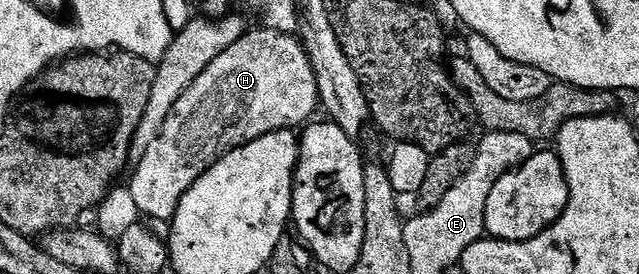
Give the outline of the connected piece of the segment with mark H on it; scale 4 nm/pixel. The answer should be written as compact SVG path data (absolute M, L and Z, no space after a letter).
M265 27L251 28L236 43L232 43L232 47L228 47L228 51L224 51L224 55L220 55L220 59L212 59L212 63L202 72L200 76L192 83L192 87L188 87L188 91L184 91L184 95L180 95L180 99L176 103L176 107L172 107L172 115L168 115L168 119L164 123L164 131L152 142L152 147L148 147L148 151L144 151L144 159L138 161L133 168L134 178L128 182L132 196L136 199L136 207L139 208L143 218L150 217L151 222L156 221L173 221L176 215L176 207L180 203L180 199L184 199L184 195L188 191L188 187L192 187L192 183L196 183L196 179L200 179L200 175L204 175L204 171L208 171L208 167L212 167L224 155L228 155L232 151L236 151L240 147L244 147L250 141L260 139L269 133L275 133L281 129L291 127L302 127L307 124L315 116L314 112L319 112L320 102L318 99L318 84L316 83L316 75L312 71L312 63L308 59L306 50L303 49L301 40L297 36L289 33L277 33L274 29Z

